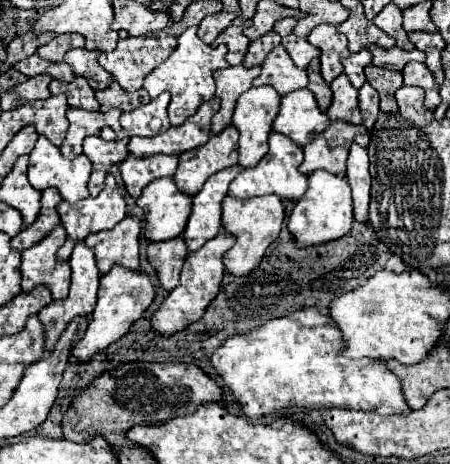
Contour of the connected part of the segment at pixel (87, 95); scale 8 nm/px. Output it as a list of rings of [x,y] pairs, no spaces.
[[[74,78],[72,84],[60,84],[58,80],[52,80],[50,94],[64,94],[70,108],[84,108],[84,110],[98,110],[100,104],[94,96],[94,90],[84,78]]]

